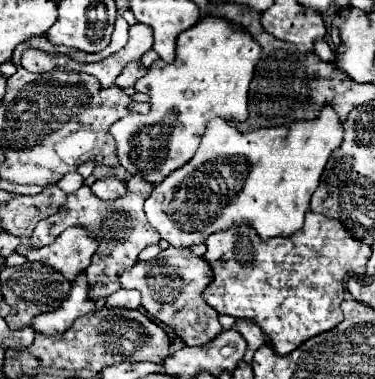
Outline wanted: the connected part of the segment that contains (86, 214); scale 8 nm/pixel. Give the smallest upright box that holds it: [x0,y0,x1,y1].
[33,184,159,298]

